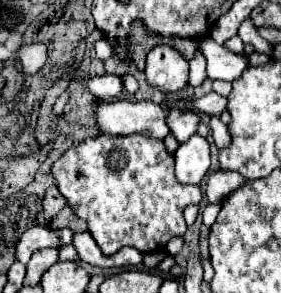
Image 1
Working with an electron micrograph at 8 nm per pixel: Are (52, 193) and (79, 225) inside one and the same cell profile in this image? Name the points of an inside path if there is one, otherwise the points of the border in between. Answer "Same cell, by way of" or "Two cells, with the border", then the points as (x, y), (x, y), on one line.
Two cells, with the border (49, 219), (55, 217), (57, 213), (60, 213), (61, 209), (63, 209), (63, 207), (65, 207), (65, 205), (67, 204)

